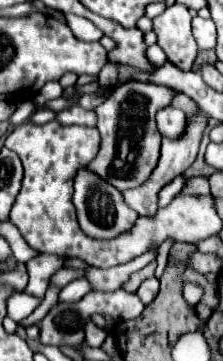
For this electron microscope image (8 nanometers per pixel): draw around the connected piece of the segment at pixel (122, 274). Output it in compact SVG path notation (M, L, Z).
M146 252L146 256L138 256L138 260L134 260L132 264L124 264L124 266L116 266L110 270L96 270L96 268L86 268L84 270L84 278L92 284L94 290L104 290L104 292L114 292L120 290L122 284L128 282L130 274L142 270L148 262L152 262L156 258L156 252Z

